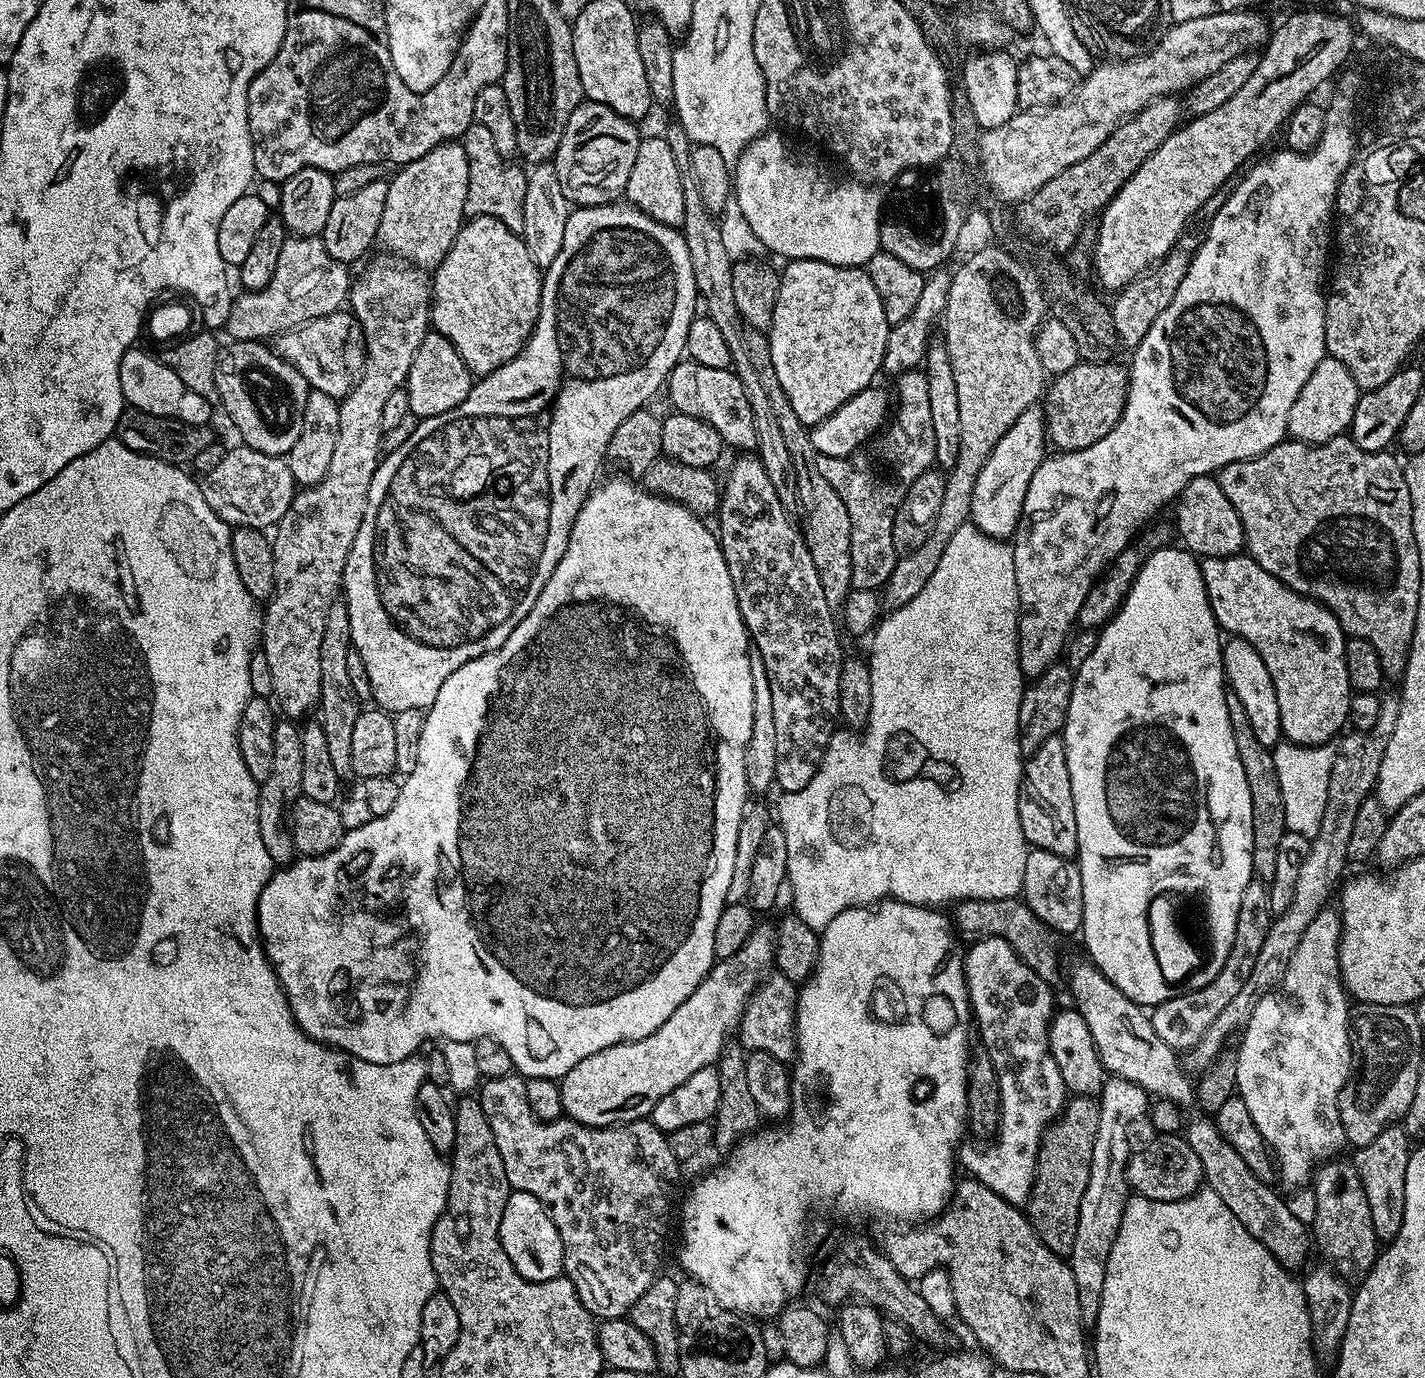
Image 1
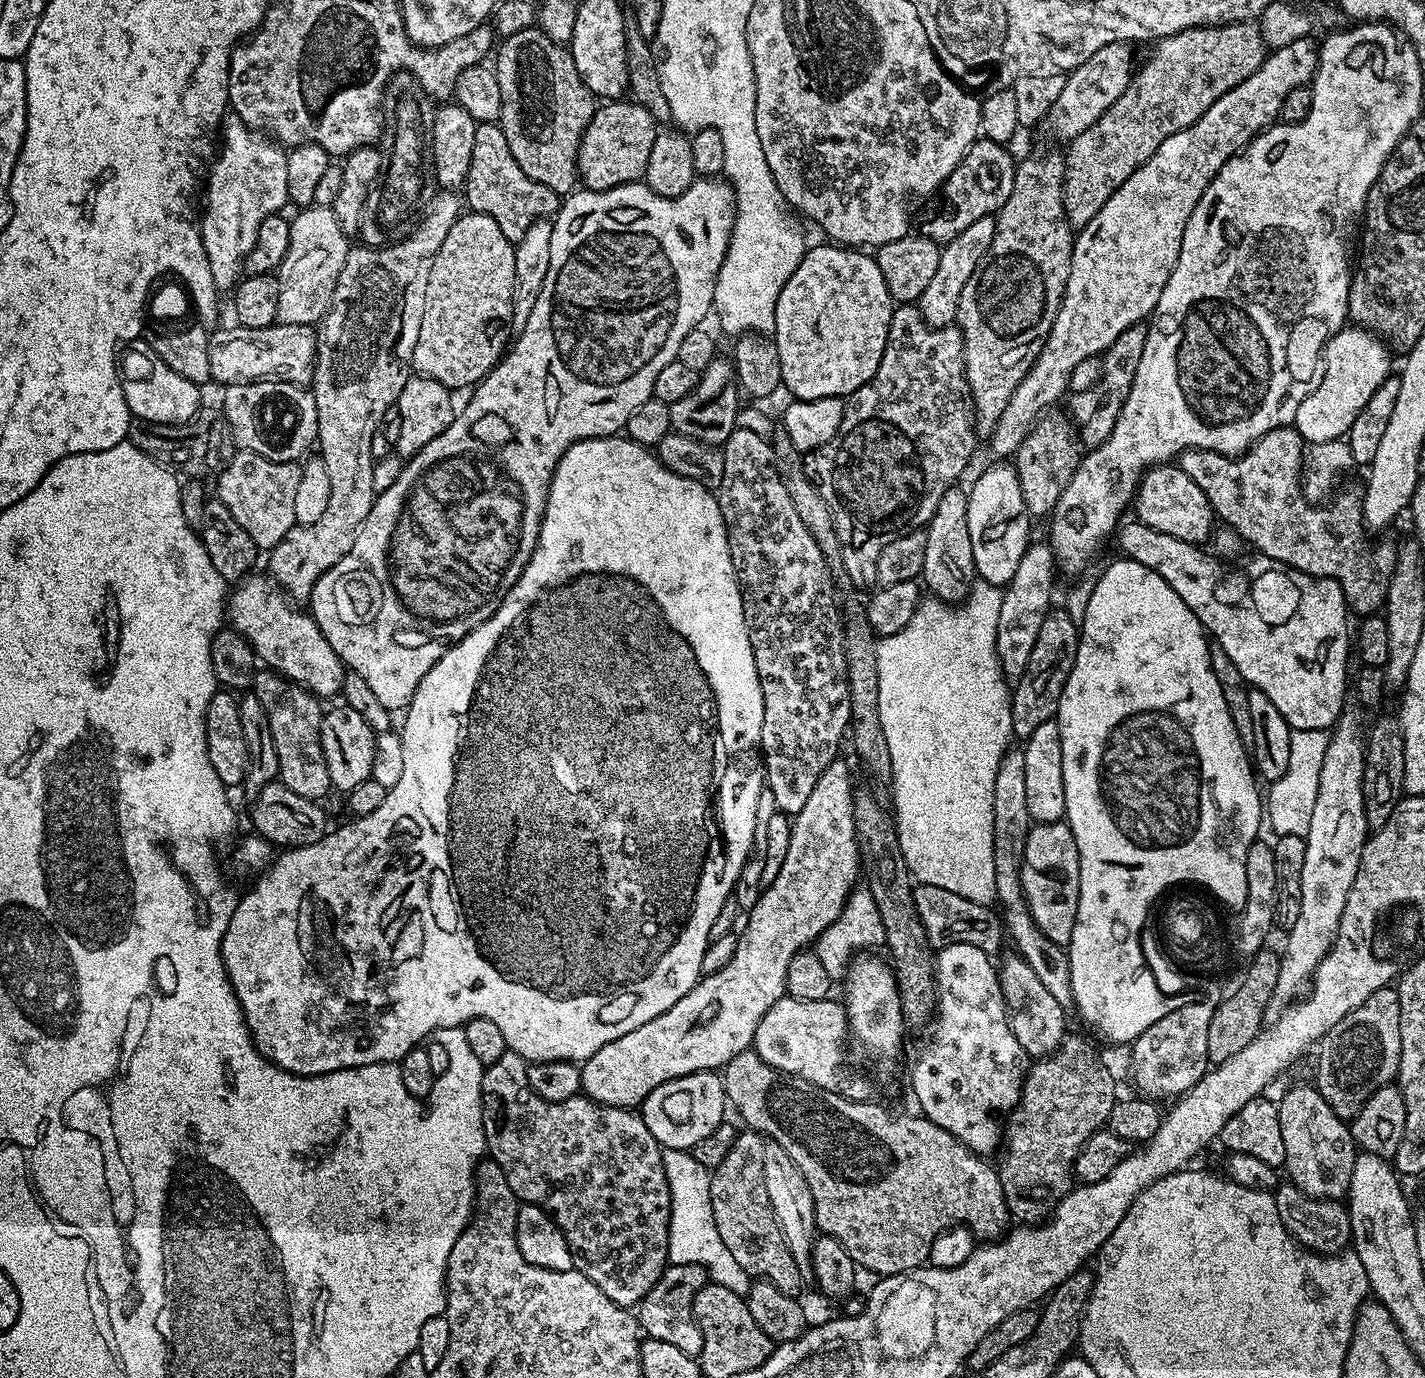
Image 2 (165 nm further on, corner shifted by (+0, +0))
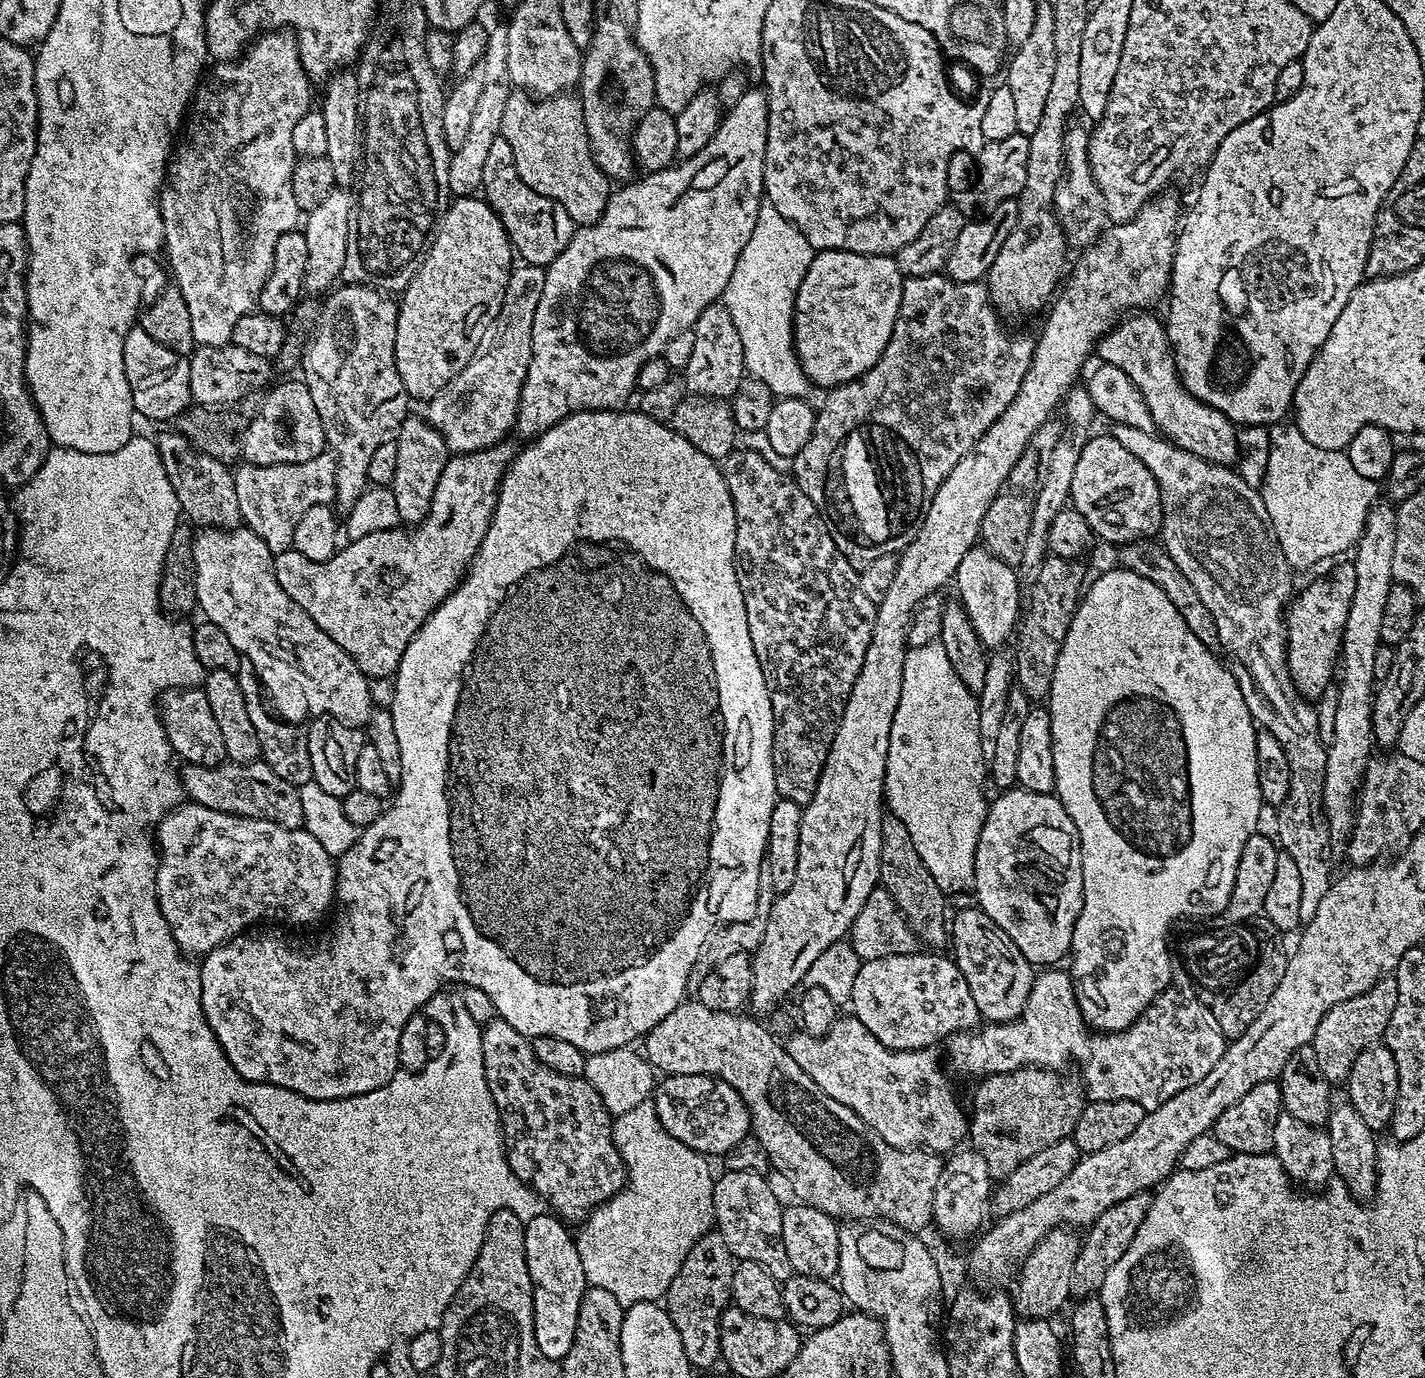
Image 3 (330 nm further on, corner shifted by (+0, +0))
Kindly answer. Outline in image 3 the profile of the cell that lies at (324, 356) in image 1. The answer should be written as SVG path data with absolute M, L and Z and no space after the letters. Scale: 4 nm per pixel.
M199 345L193 351L188 365L190 366L190 394L197 405L205 408L219 408L233 404L243 396L255 393L272 376L274 364L267 356L250 354L235 346Z

